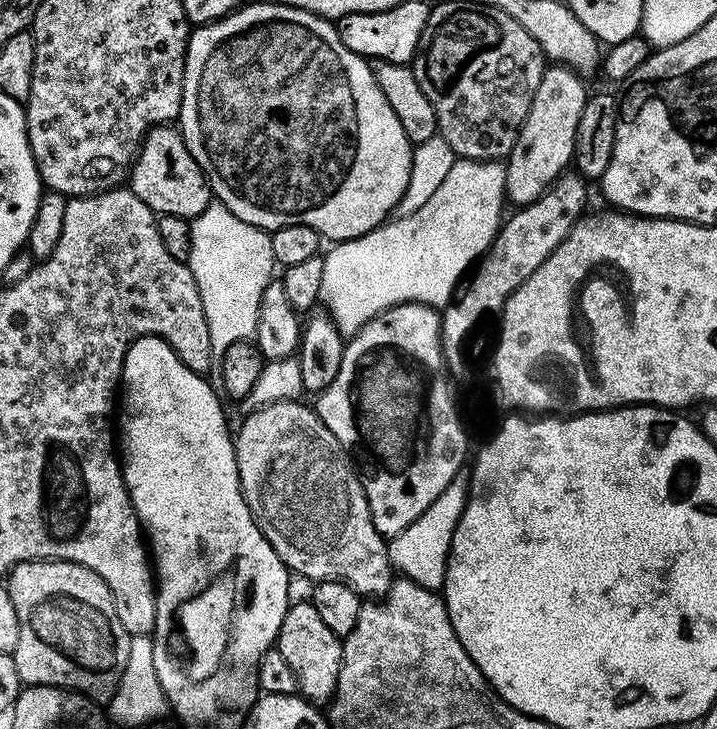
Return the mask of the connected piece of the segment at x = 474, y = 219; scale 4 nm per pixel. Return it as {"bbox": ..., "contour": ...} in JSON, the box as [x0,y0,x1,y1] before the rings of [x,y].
{"bbox":[320,158,507,336],"contour":[[[457,158],[454,166],[450,166],[450,174],[446,174],[442,186],[434,190],[430,202],[419,203],[417,209],[408,216],[387,221],[366,235],[331,245],[332,248],[322,258],[320,298],[330,309],[326,310],[342,336],[354,336],[362,325],[378,313],[398,304],[420,303],[438,310],[443,309],[453,299],[454,288],[464,267],[483,257],[492,247],[492,242],[502,227],[500,211],[506,205],[504,187],[507,173],[507,167],[500,160]]]}

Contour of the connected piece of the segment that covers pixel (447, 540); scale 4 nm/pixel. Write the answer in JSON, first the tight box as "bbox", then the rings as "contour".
{"bbox":[387,475,470,589],"contour":[[[467,475],[455,476],[450,486],[446,486],[446,490],[442,490],[442,494],[438,494],[438,498],[430,502],[430,506],[426,506],[421,516],[414,518],[414,522],[410,522],[410,526],[406,526],[402,534],[393,536],[387,541],[388,561],[401,577],[412,580],[424,588],[443,589],[454,530],[462,518],[462,510],[468,501],[469,487],[470,480]]]}

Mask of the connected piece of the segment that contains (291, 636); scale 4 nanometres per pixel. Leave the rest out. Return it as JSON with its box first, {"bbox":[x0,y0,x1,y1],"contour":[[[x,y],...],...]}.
{"bbox":[274,602,344,706],"contour":[[[312,602],[289,603],[286,618],[282,618],[282,626],[276,635],[274,647],[280,651],[282,658],[286,658],[290,670],[294,670],[300,687],[299,695],[317,706],[327,705],[338,686],[344,642],[334,630],[330,630],[326,623],[322,622],[322,617]]]}

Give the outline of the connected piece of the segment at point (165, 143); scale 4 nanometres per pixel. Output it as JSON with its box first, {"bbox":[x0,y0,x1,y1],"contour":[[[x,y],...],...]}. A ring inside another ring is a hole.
{"bbox":[130,126,210,221],"contour":[[[161,126],[152,129],[140,145],[136,159],[130,169],[130,187],[152,211],[165,216],[180,216],[191,221],[207,210],[210,203],[210,189],[203,170],[190,154],[179,127]]]}

